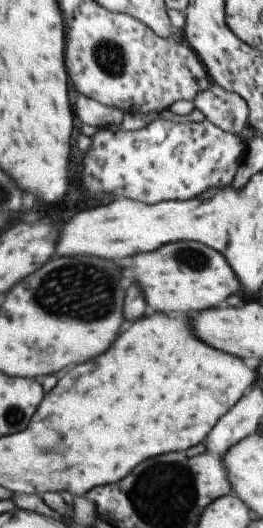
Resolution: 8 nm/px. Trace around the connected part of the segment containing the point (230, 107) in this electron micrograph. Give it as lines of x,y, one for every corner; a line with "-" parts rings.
210,84
207,90
198,92
192,100
204,118
221,130
242,135
247,129
247,105
234,92

